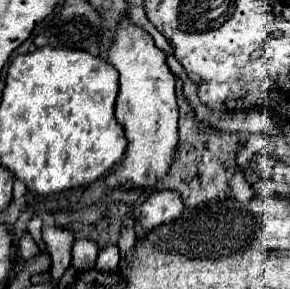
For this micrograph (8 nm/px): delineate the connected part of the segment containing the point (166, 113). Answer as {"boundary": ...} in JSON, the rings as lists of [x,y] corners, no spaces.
{"boundary":[[[122,16],[114,34],[114,42],[108,50],[108,60],[120,74],[120,92],[116,98],[116,120],[122,124],[128,140],[124,164],[108,176],[108,186],[114,188],[124,182],[132,182],[132,188],[152,188],[166,176],[172,156],[178,146],[178,106],[174,94],[174,74],[166,64],[162,50],[154,46],[152,36],[132,24],[130,16]]]}

